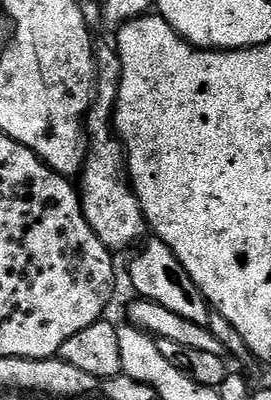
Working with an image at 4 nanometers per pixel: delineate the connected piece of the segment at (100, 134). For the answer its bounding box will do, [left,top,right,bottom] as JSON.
[80,79,148,254]

